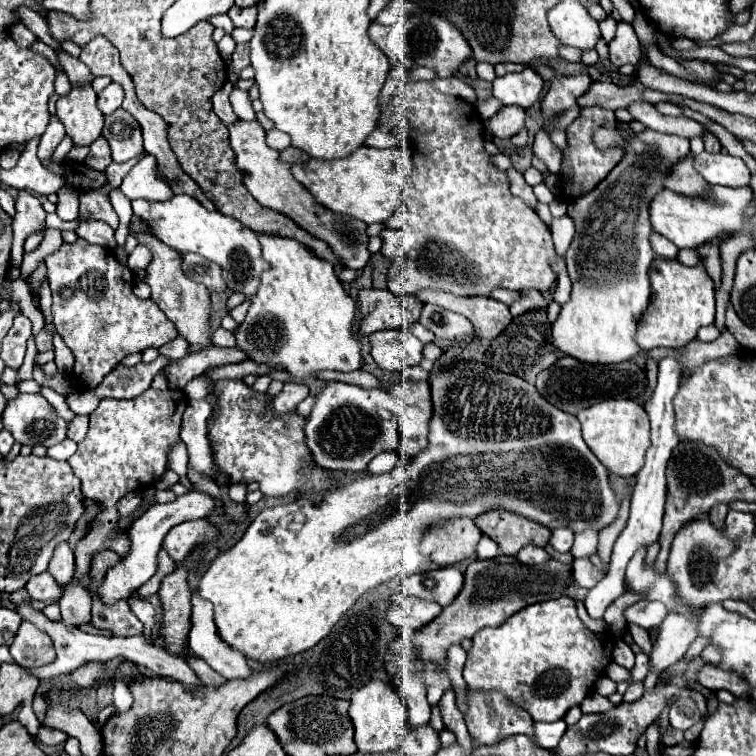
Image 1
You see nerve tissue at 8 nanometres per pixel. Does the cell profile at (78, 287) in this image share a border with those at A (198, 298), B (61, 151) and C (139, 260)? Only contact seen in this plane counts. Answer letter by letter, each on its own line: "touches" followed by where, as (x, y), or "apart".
A: touches (165, 315)
B: apart
C: touches (129, 269)

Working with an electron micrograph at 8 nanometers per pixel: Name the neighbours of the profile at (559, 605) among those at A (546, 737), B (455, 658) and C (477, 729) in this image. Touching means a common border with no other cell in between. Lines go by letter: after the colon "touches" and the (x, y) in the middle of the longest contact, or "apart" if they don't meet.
A: touches (548, 722)
B: touches (462, 671)
C: touches (506, 698)

